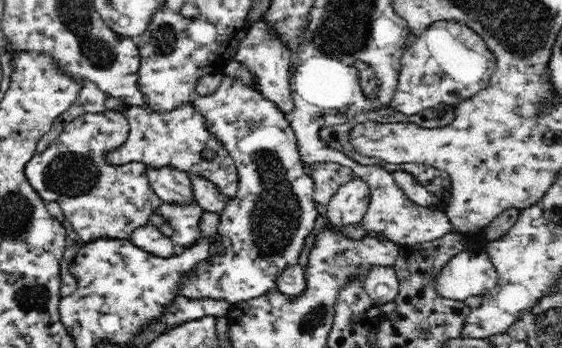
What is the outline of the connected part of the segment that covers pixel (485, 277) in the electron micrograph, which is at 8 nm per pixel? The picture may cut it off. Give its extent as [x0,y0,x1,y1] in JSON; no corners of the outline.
[433,229,498,301]

